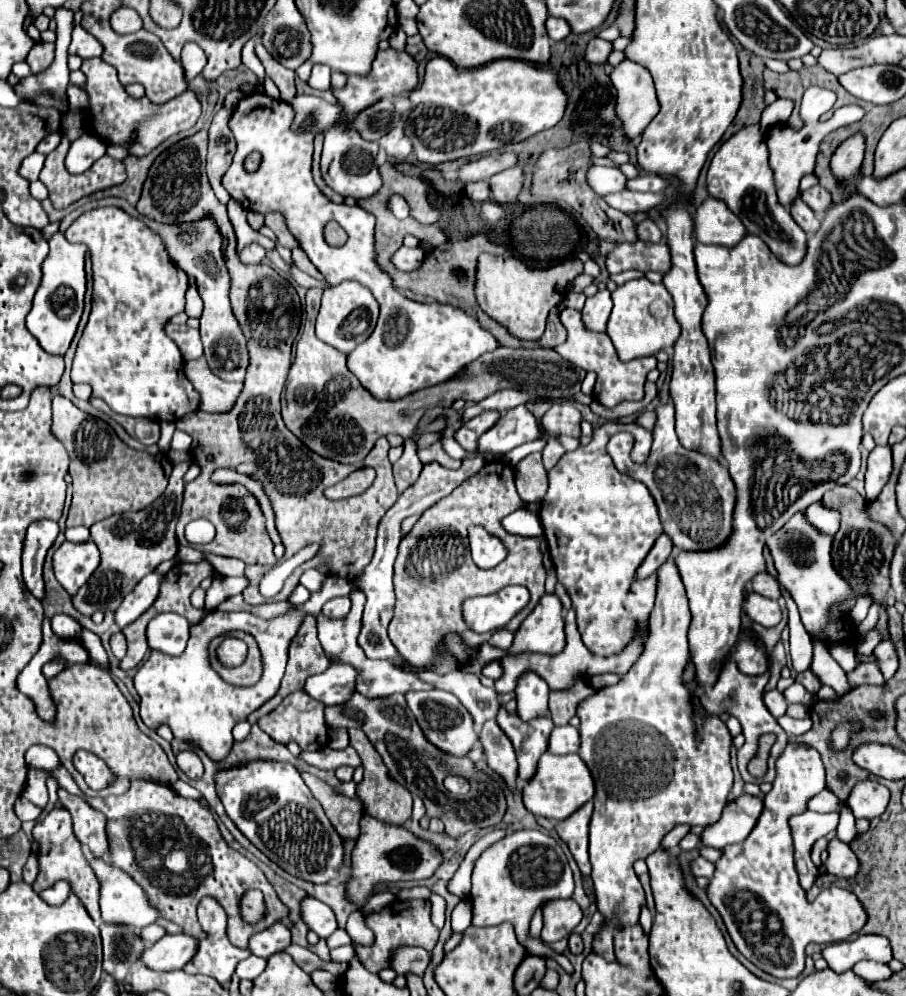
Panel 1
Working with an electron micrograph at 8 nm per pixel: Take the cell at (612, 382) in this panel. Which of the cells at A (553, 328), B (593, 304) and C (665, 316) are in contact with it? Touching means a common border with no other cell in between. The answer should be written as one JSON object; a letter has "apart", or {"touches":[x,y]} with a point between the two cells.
{"A":{"touches":[564,327]},"B":{"touches":[587,327]},"C":{"touches":[617,353]}}

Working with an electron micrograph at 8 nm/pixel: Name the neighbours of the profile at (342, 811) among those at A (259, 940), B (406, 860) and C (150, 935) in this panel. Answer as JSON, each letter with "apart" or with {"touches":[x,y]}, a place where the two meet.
{"A":"apart","B":{"touches":[359,827]},"C":"apart"}

